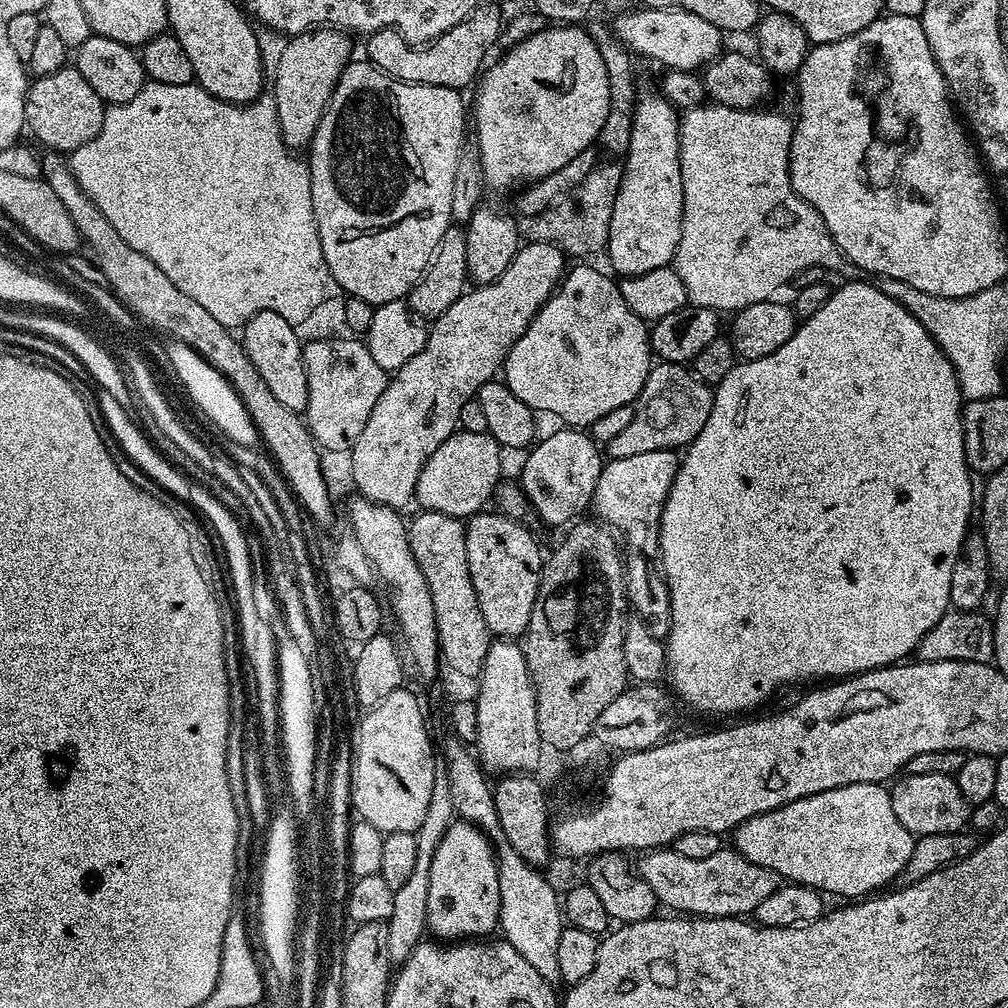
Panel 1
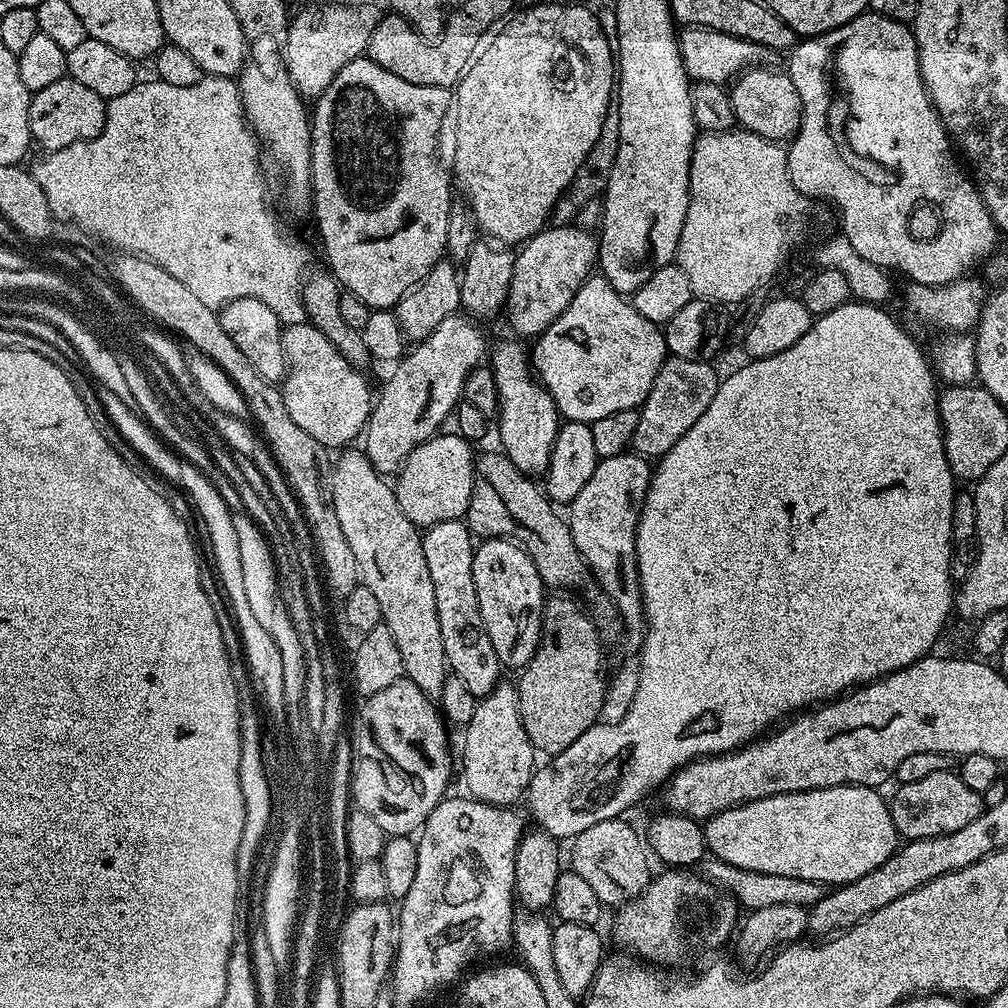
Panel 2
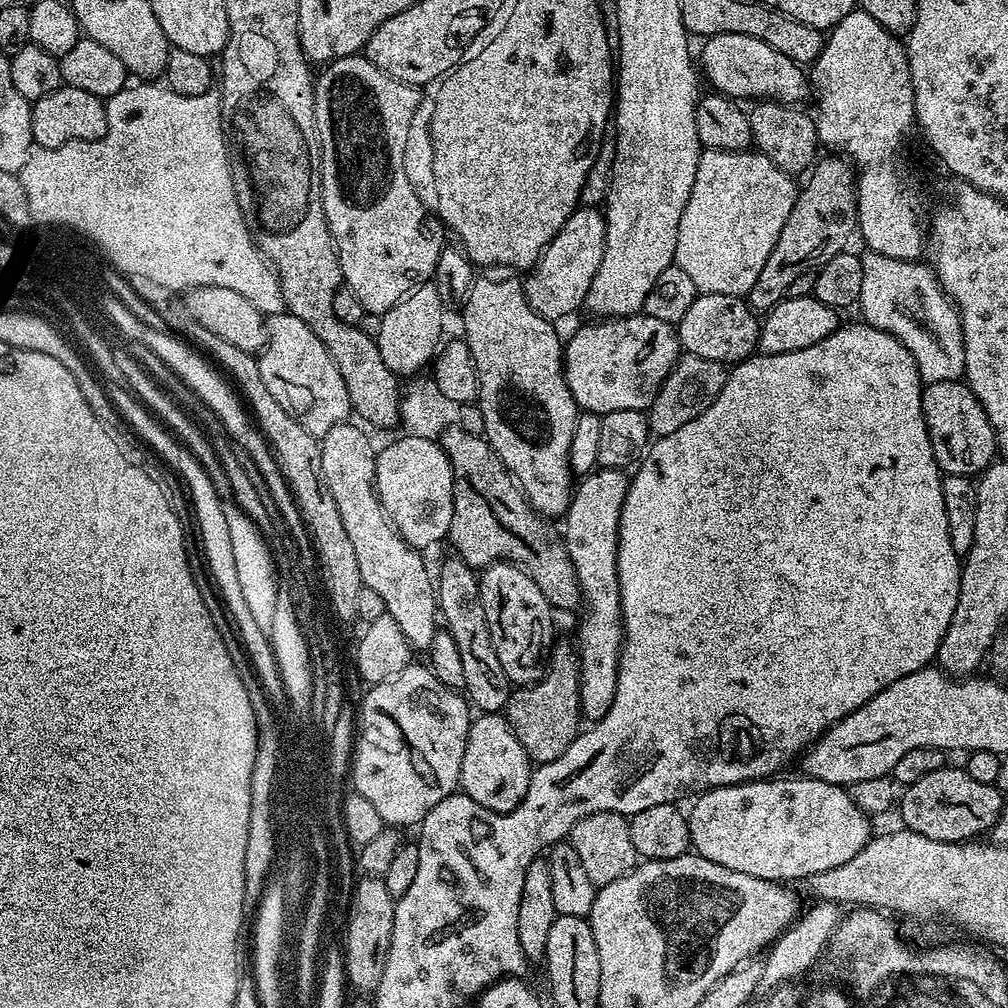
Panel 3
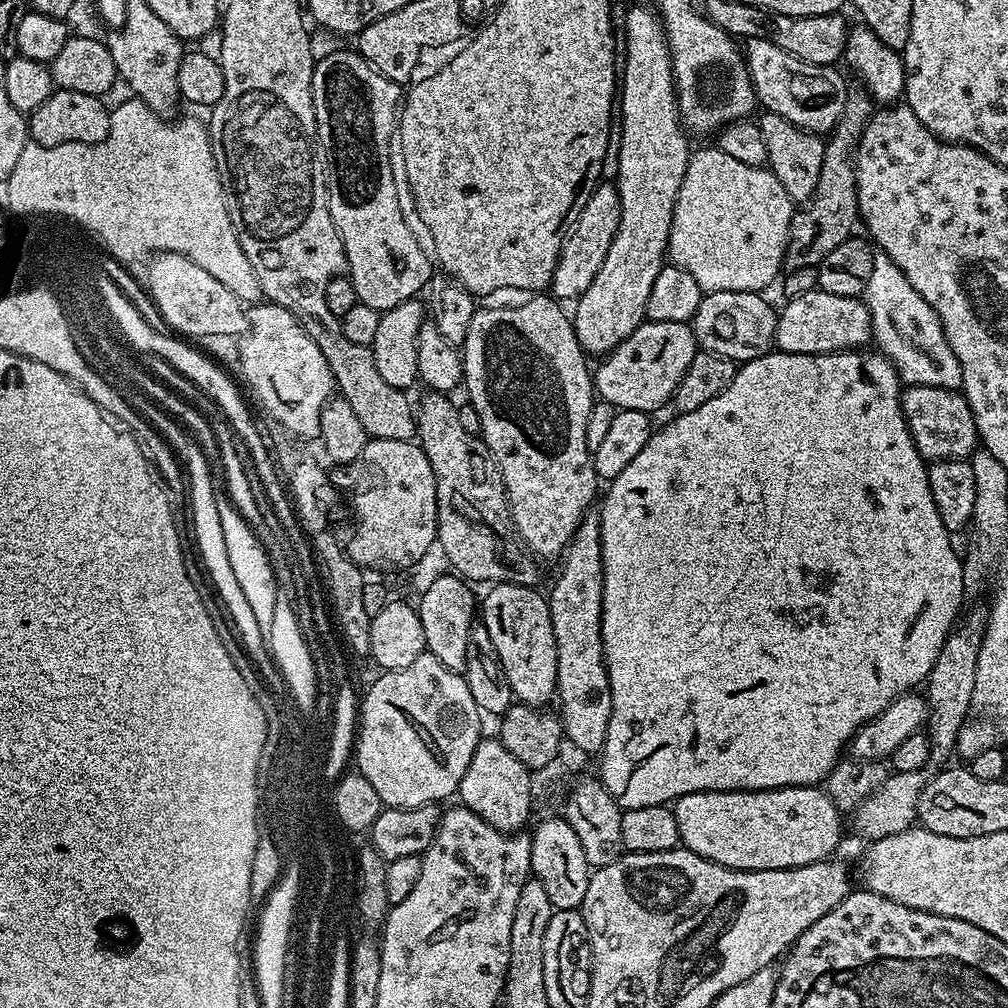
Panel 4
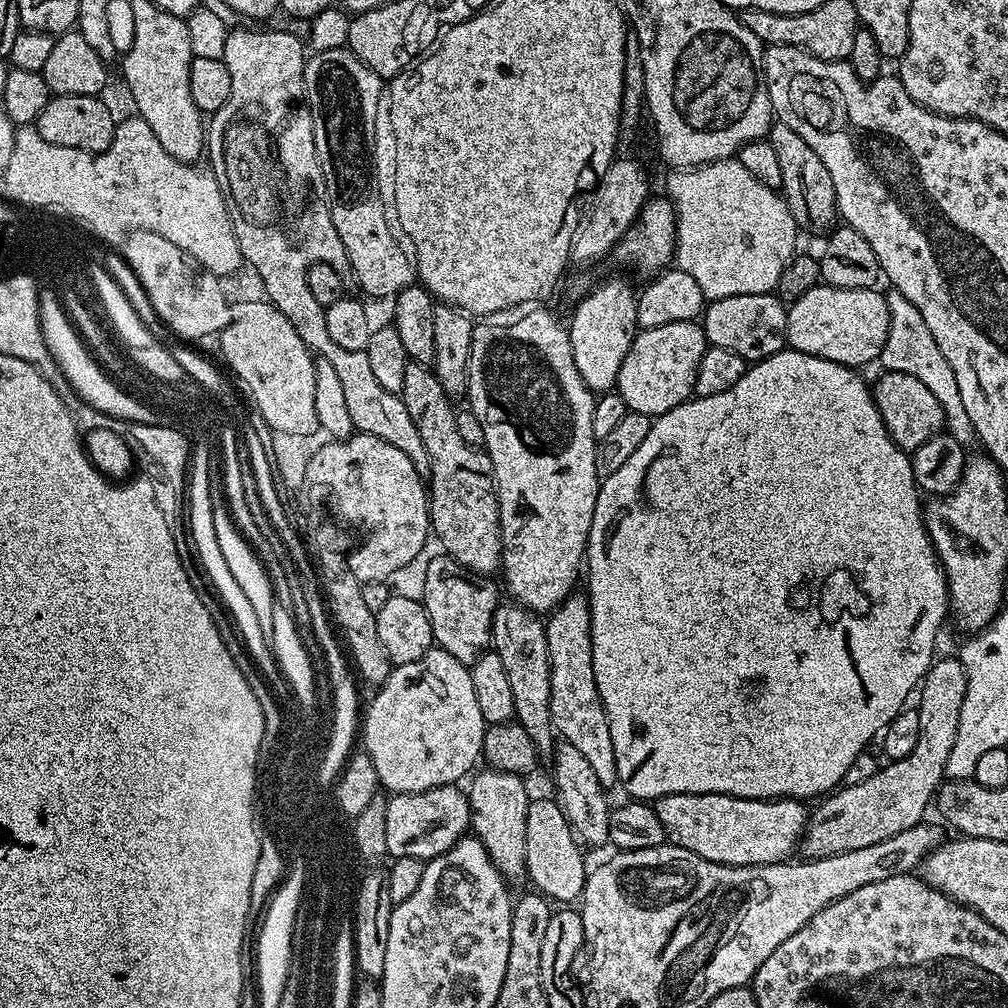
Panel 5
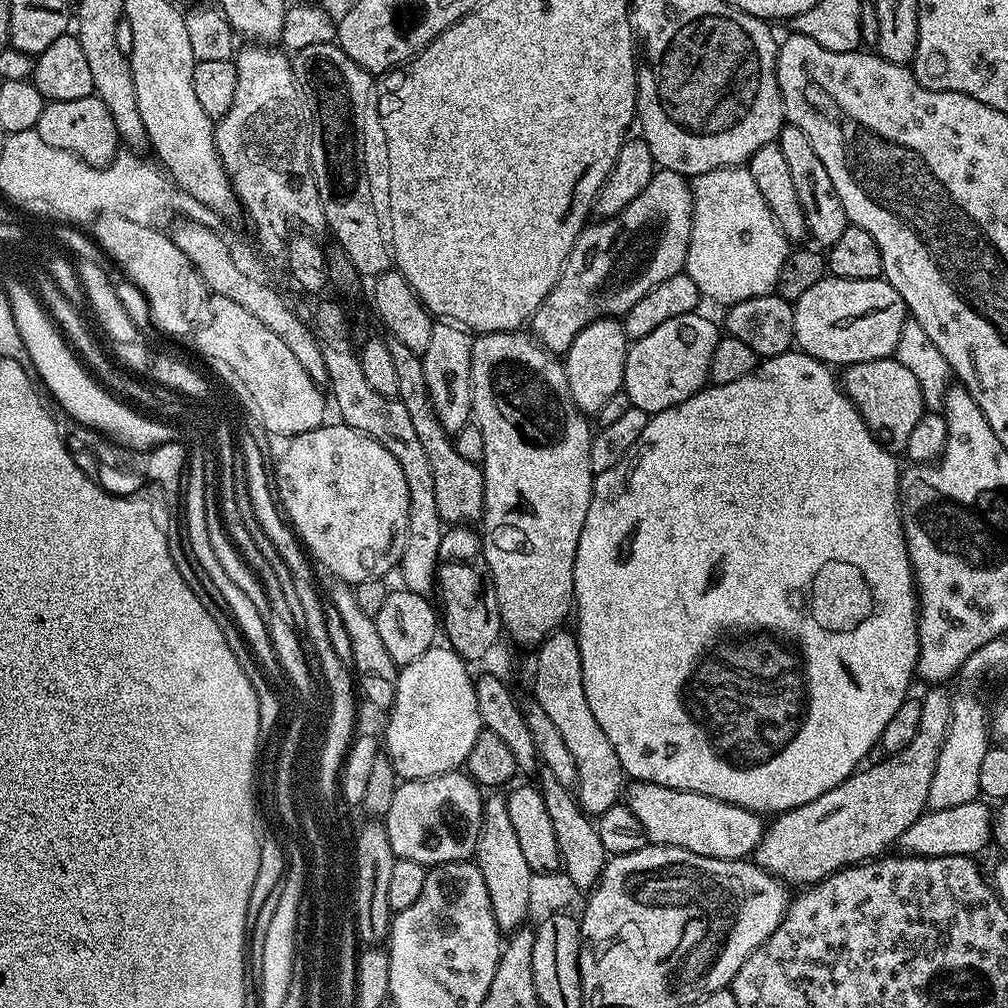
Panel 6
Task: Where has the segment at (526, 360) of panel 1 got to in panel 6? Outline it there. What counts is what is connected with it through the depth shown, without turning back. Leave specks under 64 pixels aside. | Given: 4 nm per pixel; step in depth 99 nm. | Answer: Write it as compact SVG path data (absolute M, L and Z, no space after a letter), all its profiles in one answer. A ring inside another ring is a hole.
M695 311L670 318L670 322L662 322L658 330L629 347L622 390L630 398L633 408L649 414L670 410L709 383L710 358L714 358L714 346L722 332L700 315Z

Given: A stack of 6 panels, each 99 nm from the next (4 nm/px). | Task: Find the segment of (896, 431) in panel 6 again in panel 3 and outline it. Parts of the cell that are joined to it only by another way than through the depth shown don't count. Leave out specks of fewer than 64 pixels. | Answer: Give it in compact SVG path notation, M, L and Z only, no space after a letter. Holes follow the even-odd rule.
M963 379L924 384L922 410L926 418L926 430L930 434L930 446L934 450L934 458L944 476L976 478L997 459L998 449L994 426L990 426L990 418L986 418L986 410L982 410L982 402L978 402L978 398L968 389L968 385Z

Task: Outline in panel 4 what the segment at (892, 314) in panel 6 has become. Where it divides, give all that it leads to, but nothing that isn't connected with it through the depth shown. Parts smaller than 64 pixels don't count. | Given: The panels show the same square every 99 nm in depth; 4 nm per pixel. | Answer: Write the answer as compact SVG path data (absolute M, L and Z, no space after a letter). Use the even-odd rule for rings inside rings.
M807 292L793 296L776 317L776 348L790 354L850 352L860 350L873 339L870 310L863 299L829 292Z

